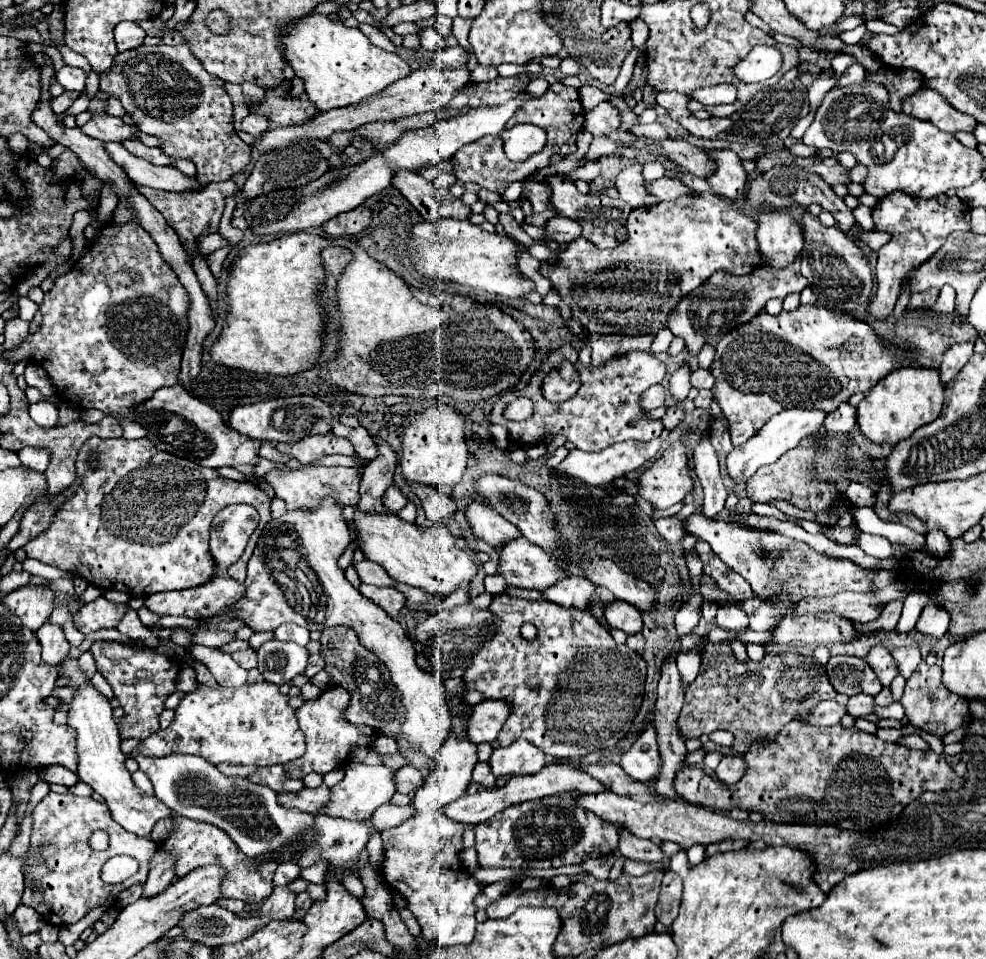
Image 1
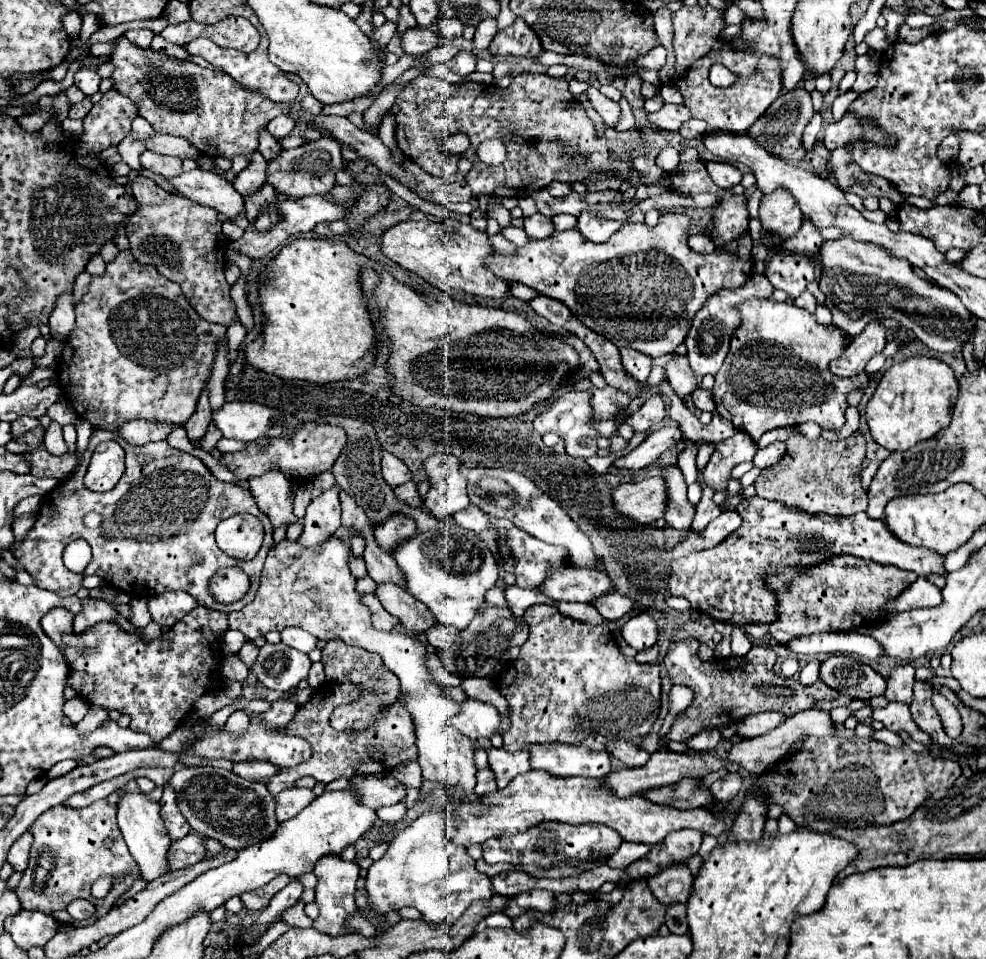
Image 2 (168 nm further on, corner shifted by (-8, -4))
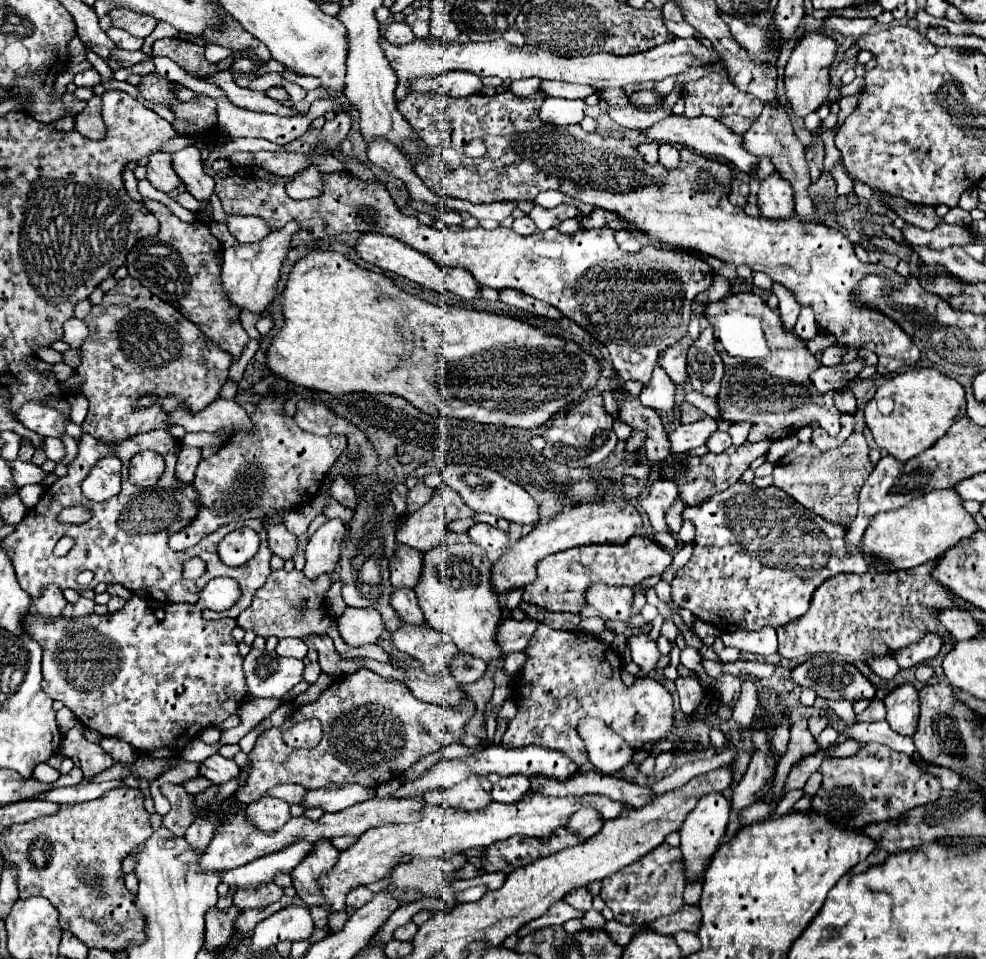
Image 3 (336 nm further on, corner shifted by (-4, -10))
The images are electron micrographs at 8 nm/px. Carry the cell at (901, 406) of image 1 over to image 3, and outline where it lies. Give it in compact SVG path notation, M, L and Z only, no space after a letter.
M910 369L898 373L878 387L876 395L866 403L864 417L870 427L878 449L896 457L898 461L908 461L934 445L948 427L966 415L966 397L964 387L952 379L942 375L938 369Z

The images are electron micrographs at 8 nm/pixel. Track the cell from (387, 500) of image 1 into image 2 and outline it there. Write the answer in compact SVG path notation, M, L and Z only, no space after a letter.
M408 481L408 483L400 485L400 487L396 487L396 489L394 489L394 495L396 495L402 503L406 503L406 505L410 505L410 507L420 507L420 503L422 503L420 493L418 493L418 487L416 487L414 481Z

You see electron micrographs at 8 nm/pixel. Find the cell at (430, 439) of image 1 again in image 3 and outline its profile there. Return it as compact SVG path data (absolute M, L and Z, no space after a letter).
M442 485L440 489L436 489L436 491L432 493L432 499L430 499L424 507L420 507L420 511L406 515L402 531L396 533L396 541L398 541L398 543L408 543L410 547L416 547L418 551L424 553L424 551L436 547L436 545L444 539L444 529L446 529L446 525L448 525L450 521L454 521L454 519L466 519L466 517L474 517L477 522L486 522L505 531L507 531L509 527L509 522L505 519L487 513L474 513L468 505L462 503L460 495L458 495L454 489L450 489L448 485Z

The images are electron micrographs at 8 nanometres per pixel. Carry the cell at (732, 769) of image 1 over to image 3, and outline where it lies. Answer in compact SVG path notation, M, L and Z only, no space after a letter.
M712 793L712 795L704 795L704 799L700 799L700 803L694 807L692 815L688 815L688 819L684 821L680 835L682 835L682 855L684 855L684 863L686 863L686 877L688 881L696 881L702 879L712 853L716 851L716 847L722 843L724 831L726 831L726 823L728 823L728 815L730 815L730 803L722 793Z

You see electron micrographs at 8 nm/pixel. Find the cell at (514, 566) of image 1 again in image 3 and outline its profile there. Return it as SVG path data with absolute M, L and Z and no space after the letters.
M592 583L584 595L586 603L598 609L604 619L616 619L626 621L632 611L632 597L634 591L630 587L618 587L618 585L604 585L604 583Z

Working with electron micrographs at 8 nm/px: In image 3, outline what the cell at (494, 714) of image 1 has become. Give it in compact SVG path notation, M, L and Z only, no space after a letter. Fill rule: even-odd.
M362 669L354 673L352 677L342 677L334 681L314 703L298 707L298 711L282 725L264 731L258 739L254 749L250 751L252 771L246 779L246 783L236 791L236 799L240 803L254 803L272 787L284 785L284 783L298 783L306 789L320 789L328 787L332 783L344 785L344 783L364 783L366 787L378 787L390 779L400 777L404 771L408 771L420 757L440 751L452 743L458 743L462 735L466 733L466 725L476 715L476 703L472 699L464 699L454 707L442 707L436 703L424 703L412 695L412 691L402 685L400 681L384 679L368 669ZM316 717L322 721L322 741L314 749L294 749L288 747L282 739L282 733L290 729L292 725Z

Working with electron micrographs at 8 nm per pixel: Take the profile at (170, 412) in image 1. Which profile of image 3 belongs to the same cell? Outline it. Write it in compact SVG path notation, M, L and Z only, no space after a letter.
M272 523L266 527L268 547L282 559L290 559L296 553L296 535L284 523Z

